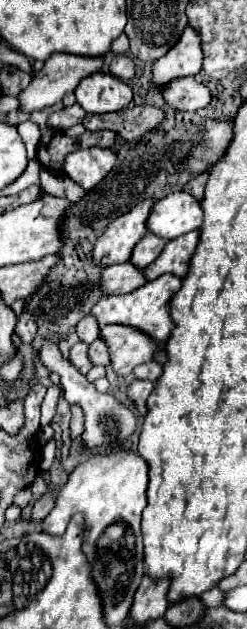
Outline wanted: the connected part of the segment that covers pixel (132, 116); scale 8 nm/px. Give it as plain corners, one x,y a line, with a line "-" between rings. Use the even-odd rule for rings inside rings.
133,106
133,108
123,108
117,112
93,116
87,114
83,118
83,126
87,130
113,130
119,134
123,140
137,140
145,132
153,130
159,122
163,120
163,112
153,108
153,106

